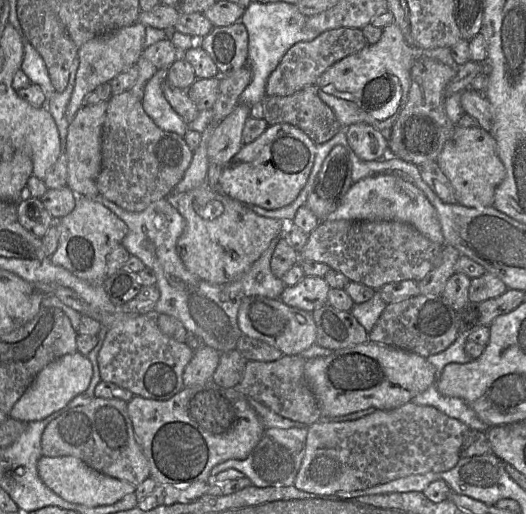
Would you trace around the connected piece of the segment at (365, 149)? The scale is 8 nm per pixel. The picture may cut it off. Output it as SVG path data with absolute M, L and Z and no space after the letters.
M353 123L344 129L347 142L362 160L381 159L388 154L387 135L366 123Z

